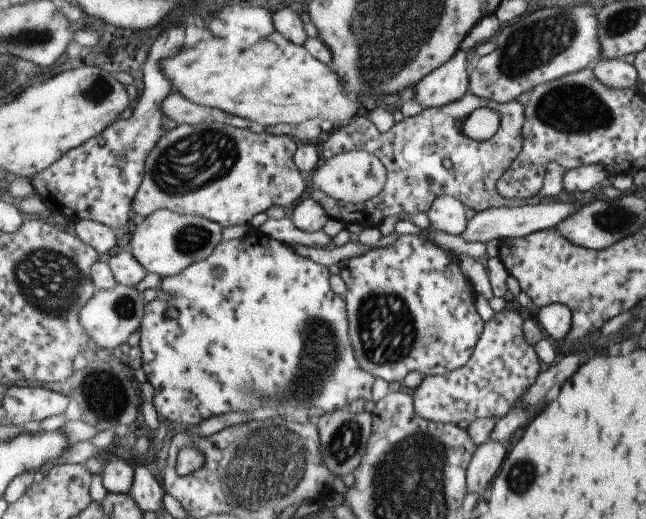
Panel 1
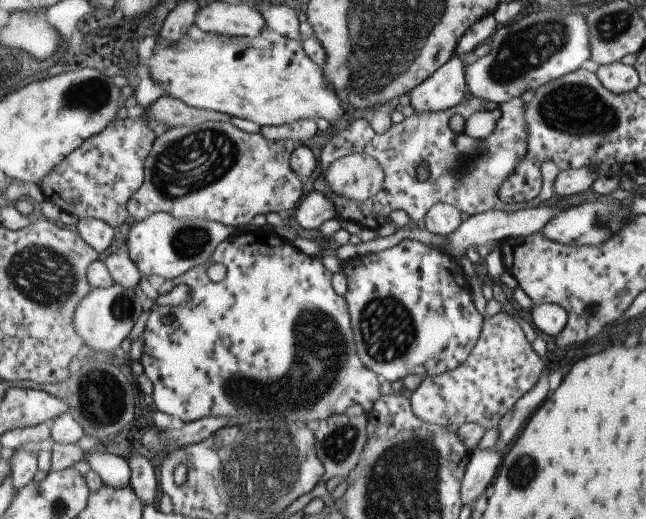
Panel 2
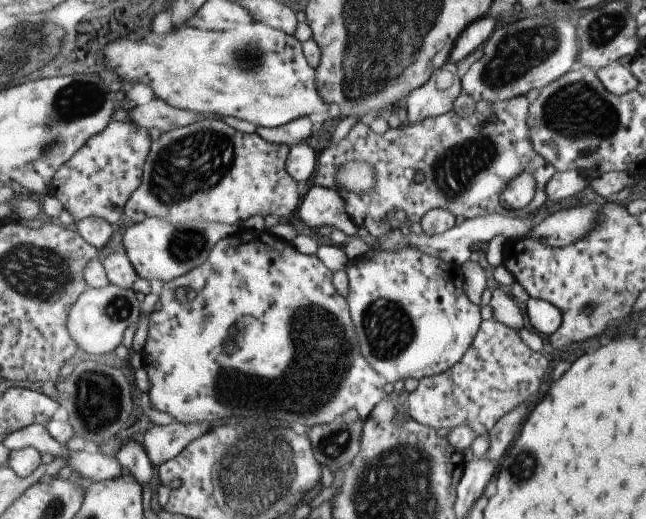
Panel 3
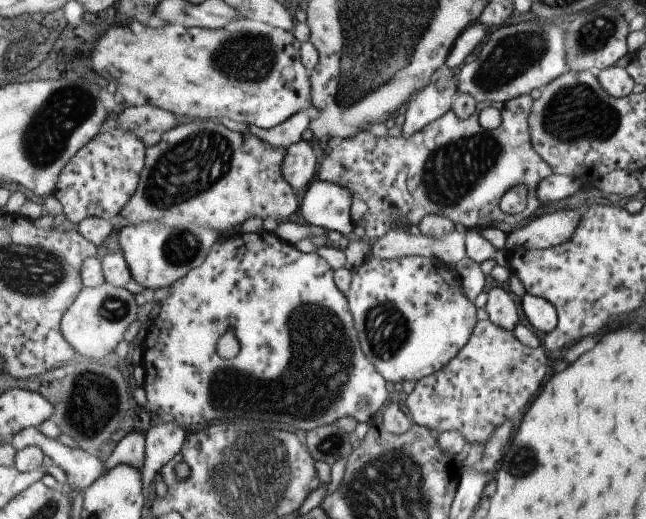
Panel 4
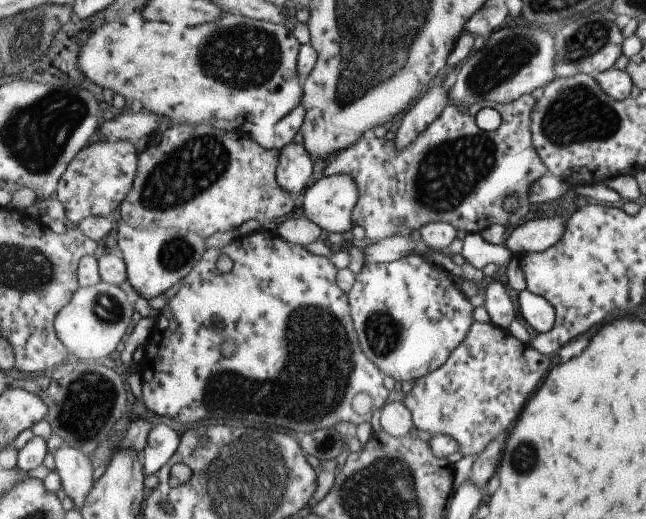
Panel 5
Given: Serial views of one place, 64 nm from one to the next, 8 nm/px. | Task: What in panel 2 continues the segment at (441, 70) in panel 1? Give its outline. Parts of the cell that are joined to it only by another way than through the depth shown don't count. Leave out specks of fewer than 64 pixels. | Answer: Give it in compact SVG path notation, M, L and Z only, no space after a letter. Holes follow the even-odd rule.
M451 57L408 92L413 114L436 113L454 107L467 94L463 64Z

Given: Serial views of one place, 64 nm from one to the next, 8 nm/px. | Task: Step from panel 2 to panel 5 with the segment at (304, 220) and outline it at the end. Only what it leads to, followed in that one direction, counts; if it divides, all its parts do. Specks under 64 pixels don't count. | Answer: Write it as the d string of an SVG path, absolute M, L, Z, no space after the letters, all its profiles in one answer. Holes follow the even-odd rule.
M324 175L314 183L310 182L303 192L301 210L313 224L329 233L348 235L352 228L350 214L357 200L356 183L349 175Z

